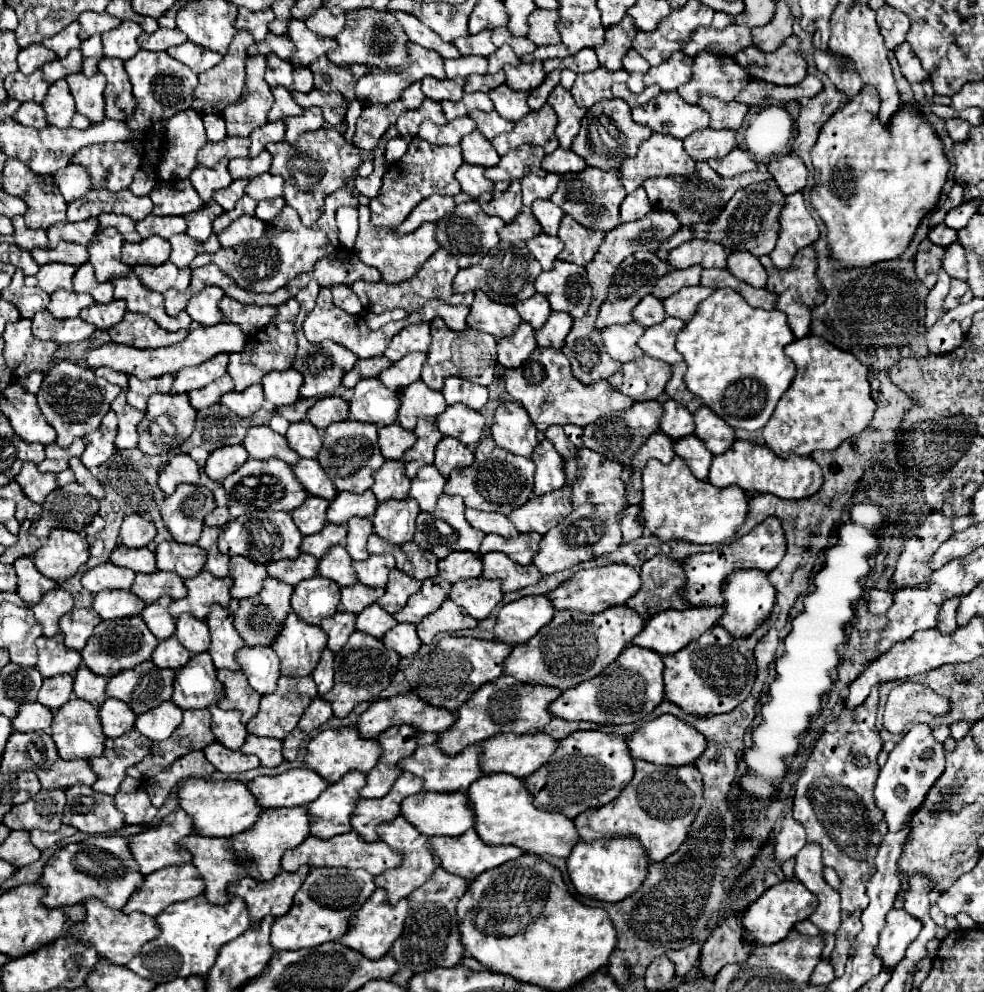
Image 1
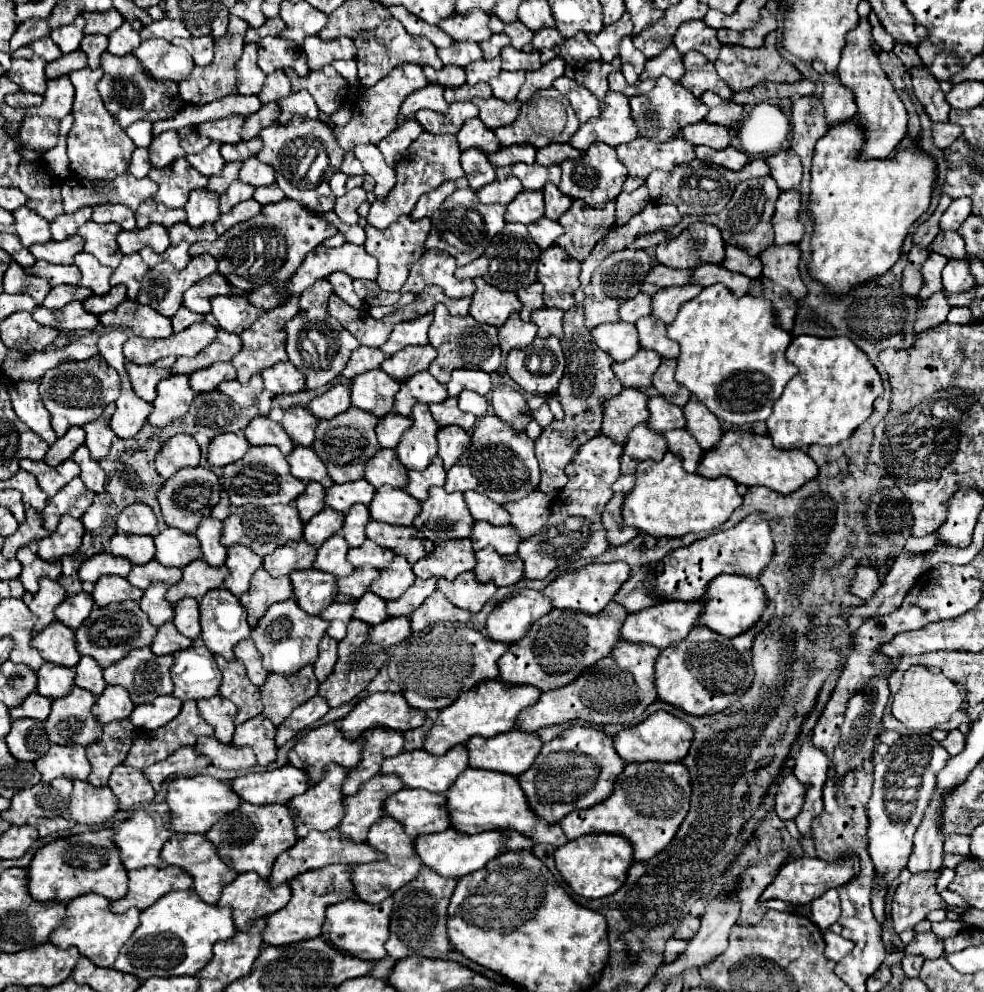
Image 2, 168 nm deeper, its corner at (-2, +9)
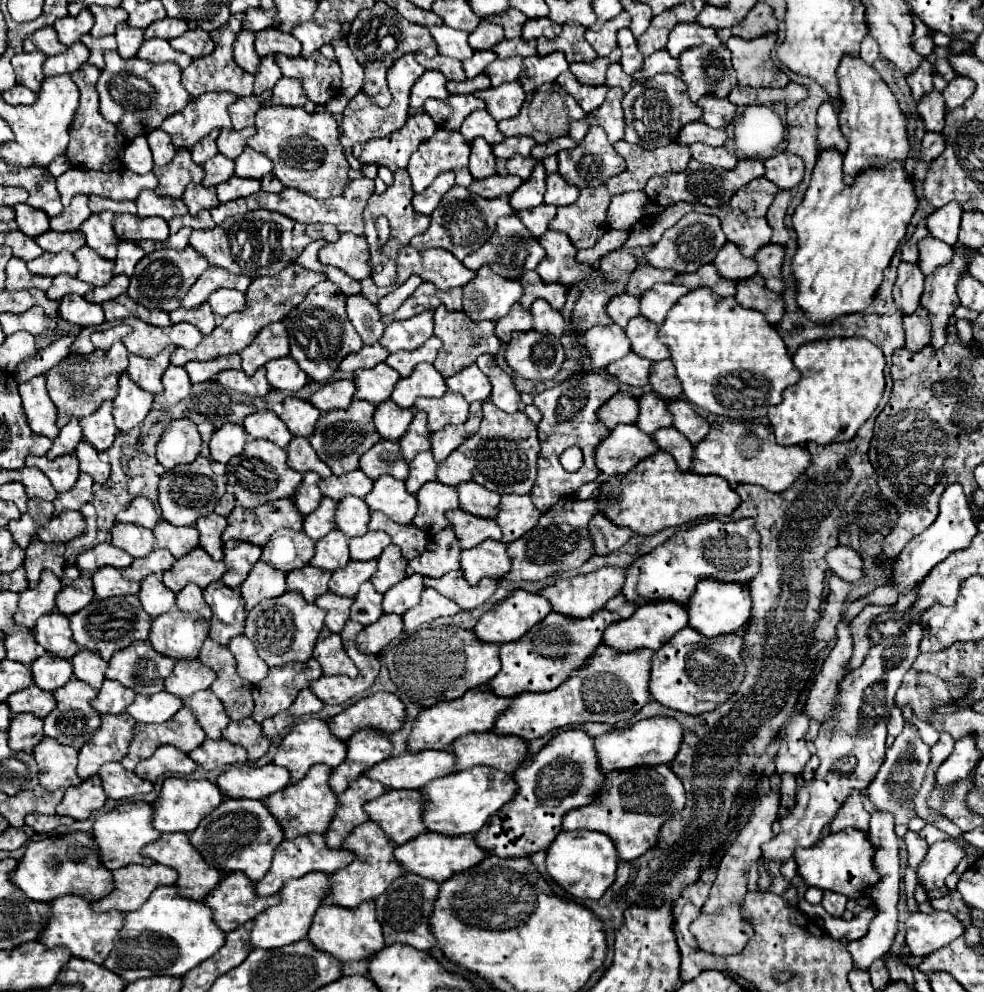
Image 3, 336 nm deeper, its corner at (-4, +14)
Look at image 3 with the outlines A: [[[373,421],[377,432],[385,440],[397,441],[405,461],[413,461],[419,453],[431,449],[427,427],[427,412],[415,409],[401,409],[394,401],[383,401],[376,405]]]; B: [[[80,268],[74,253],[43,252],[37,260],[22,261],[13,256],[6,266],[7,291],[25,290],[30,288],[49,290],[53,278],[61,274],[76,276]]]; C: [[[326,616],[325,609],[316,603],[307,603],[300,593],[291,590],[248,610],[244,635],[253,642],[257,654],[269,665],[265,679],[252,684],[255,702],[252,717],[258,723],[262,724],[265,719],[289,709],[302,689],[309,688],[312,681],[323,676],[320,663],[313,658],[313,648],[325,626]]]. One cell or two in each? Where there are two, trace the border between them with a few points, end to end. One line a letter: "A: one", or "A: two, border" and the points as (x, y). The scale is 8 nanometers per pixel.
A: two, border (415, 410), (412, 419), (405, 432), (398, 439), (398, 442)
B: two, border (26, 263), (26, 267), (31, 272), (47, 275), (52, 278)
C: two, border (312, 658), (305, 662), (296, 661), (279, 667), (269, 668)

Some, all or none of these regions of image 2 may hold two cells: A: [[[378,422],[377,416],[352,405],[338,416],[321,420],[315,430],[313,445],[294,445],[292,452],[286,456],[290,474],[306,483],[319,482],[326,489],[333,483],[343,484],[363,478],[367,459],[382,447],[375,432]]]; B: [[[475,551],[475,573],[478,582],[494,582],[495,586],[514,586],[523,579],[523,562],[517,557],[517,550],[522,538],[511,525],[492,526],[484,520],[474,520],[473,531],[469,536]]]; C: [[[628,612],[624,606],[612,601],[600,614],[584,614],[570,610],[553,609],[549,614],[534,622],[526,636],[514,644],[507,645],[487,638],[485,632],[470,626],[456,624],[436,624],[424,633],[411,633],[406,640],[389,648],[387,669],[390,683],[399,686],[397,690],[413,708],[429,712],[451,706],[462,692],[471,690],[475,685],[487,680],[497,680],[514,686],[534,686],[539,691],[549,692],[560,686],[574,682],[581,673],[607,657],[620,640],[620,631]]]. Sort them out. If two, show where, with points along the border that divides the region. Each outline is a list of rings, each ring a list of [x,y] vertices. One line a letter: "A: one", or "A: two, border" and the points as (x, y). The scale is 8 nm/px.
A: two, border (312, 447), (312, 450), (334, 482)
B: two, border (475, 551), (490, 545), (498, 553), (507, 555), (515, 553)
C: two, border (509, 645), (497, 660), (499, 678)

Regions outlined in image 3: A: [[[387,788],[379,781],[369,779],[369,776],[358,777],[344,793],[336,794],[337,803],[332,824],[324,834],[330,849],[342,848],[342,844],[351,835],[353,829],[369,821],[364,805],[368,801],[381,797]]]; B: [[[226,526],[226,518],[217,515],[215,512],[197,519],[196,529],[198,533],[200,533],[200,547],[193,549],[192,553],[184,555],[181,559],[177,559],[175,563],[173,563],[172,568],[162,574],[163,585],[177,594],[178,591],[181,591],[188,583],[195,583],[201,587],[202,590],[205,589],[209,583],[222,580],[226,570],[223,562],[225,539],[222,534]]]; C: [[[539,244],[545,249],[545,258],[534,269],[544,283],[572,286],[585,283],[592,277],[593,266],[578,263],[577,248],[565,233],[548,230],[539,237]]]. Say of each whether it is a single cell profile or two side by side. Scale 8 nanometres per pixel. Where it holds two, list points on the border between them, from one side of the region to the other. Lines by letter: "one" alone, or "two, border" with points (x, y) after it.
A: one
B: two, border (200, 545), (214, 560), (222, 561)
C: one

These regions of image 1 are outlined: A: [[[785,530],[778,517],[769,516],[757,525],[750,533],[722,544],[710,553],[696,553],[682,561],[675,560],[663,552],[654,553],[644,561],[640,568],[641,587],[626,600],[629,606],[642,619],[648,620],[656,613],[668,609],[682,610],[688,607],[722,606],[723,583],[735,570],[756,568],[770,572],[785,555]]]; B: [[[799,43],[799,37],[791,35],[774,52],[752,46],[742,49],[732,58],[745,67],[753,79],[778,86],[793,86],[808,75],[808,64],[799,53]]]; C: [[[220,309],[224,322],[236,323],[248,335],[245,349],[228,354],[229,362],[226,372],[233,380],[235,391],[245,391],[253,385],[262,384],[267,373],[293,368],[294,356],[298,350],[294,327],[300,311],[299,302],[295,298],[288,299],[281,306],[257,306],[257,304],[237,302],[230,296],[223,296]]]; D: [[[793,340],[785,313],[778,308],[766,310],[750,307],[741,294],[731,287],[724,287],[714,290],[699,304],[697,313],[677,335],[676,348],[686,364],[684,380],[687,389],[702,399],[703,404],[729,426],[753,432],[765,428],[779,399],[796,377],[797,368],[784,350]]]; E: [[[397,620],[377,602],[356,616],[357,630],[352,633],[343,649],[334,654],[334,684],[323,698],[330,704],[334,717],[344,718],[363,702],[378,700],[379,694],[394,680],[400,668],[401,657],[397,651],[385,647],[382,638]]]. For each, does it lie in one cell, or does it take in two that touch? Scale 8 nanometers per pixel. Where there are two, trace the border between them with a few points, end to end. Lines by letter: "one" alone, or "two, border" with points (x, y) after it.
A: two, border (682, 561), (685, 573), (683, 597), (690, 606)
B: one
C: two, border (278, 306), (276, 314), (270, 321), (264, 327), (248, 336)
D: one
E: two, border (357, 630), (363, 630), (381, 639)

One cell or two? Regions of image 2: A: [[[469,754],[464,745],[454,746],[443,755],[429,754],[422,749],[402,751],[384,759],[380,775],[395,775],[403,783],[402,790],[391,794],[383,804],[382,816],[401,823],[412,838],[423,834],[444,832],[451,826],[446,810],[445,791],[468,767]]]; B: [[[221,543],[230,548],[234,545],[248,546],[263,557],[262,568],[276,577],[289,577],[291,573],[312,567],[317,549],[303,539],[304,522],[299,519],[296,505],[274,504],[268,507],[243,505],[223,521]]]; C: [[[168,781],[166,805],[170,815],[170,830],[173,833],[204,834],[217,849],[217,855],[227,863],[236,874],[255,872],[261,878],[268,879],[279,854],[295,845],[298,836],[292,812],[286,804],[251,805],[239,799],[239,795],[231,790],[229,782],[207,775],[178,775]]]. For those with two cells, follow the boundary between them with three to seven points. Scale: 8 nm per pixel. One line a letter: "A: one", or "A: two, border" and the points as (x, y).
A: two, border (403, 787), (423, 789), (443, 793)
B: two, border (302, 539), (286, 541), (263, 557)
C: two, border (242, 801), (235, 809), (219, 819), (205, 834)

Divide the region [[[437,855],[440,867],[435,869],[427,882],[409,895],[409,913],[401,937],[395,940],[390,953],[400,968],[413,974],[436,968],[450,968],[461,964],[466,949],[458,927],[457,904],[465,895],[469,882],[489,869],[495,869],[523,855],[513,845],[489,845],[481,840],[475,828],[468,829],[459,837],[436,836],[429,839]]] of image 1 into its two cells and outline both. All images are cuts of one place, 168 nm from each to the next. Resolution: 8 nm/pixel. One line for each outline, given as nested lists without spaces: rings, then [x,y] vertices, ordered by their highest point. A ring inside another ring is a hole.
[[[475,828],[468,829],[466,833],[462,833],[459,837],[436,836],[430,838],[429,843],[430,846],[433,846],[434,854],[437,855],[441,867],[467,879],[469,882],[484,871],[495,869],[495,867],[503,865],[507,861],[512,861],[512,859],[518,859],[523,855],[523,851],[513,845],[489,845],[484,843]]]
[[[437,867],[427,882],[409,895],[409,913],[401,937],[395,940],[390,953],[400,968],[413,974],[436,968],[450,968],[461,964],[466,949],[458,927],[457,904],[465,895],[469,881]]]

